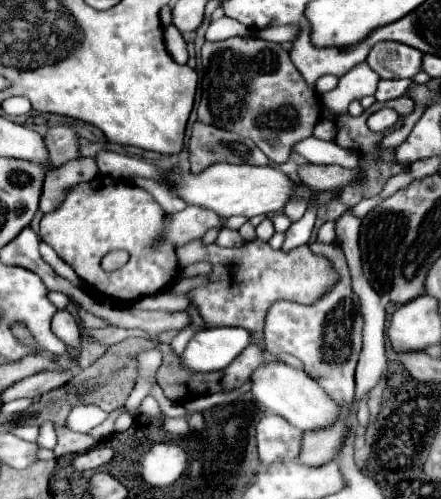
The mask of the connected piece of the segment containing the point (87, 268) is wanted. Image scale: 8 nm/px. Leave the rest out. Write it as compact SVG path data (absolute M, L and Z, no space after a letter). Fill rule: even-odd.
M98 175L88 183L70 189L66 201L40 221L40 239L46 241L76 275L98 293L116 301L134 301L162 291L178 267L176 251L162 239L164 209L140 187L118 181L110 175ZM116 249L126 249L130 261L116 271L104 271L100 259Z

